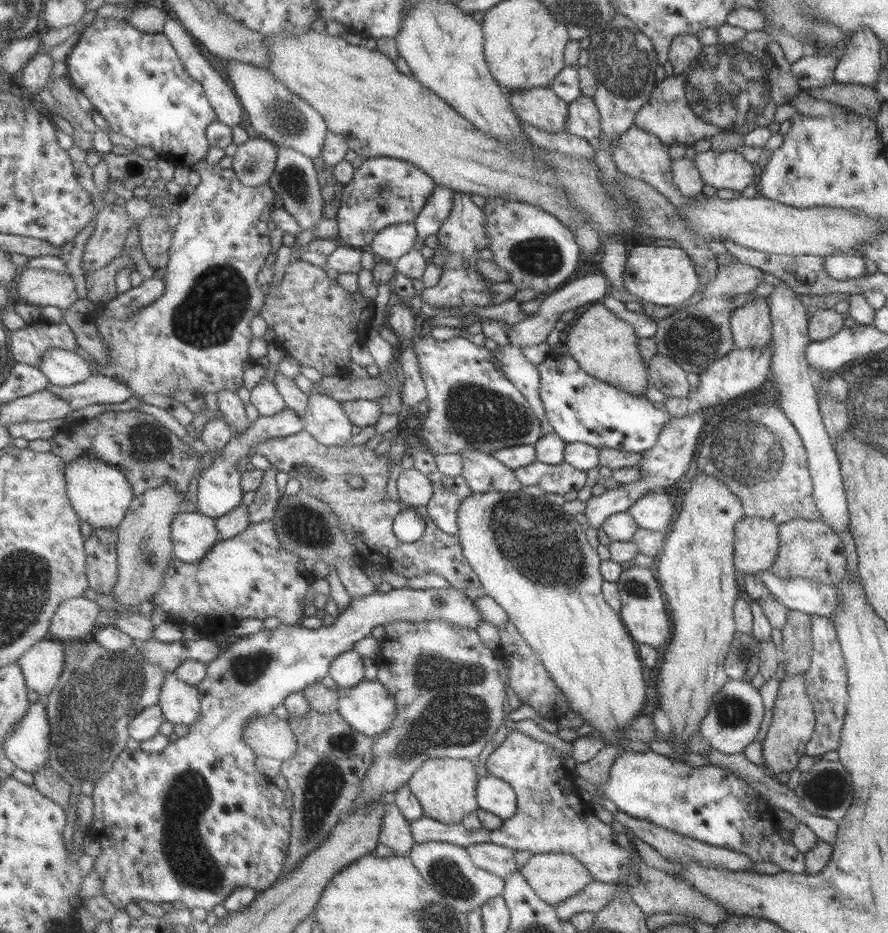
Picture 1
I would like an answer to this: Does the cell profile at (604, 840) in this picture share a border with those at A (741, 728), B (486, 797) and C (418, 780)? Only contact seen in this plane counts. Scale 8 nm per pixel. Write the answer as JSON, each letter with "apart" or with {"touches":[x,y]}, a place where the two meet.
{"A":"apart","B":{"touches":[512,791]},"C":{"touches":[441,821]}}

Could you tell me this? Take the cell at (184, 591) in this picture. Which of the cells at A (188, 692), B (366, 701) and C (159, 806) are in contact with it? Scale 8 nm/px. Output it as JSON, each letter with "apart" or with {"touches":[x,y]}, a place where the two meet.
{"A":"apart","B":"apart","C":{"touches":[287,622]}}

